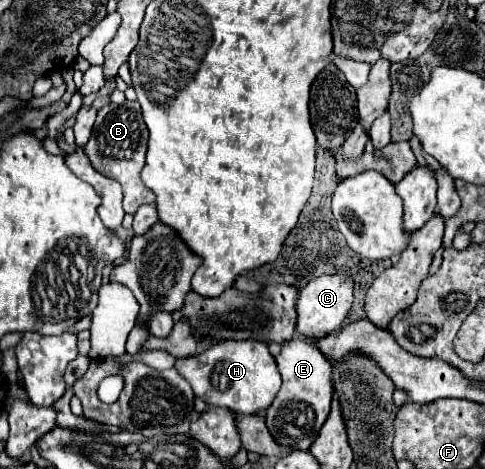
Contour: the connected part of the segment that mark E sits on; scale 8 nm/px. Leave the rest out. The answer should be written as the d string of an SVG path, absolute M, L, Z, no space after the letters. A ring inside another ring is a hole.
M292 339L292 341L288 341L288 345L282 345L280 355L276 357L276 365L282 375L282 387L280 387L276 399L272 401L270 409L266 411L268 429L280 443L288 443L294 449L308 451L308 447L318 437L318 431L330 413L330 401L332 401L332 391L334 391L332 389L332 363L324 357L324 353L320 353L320 349L314 343L304 341L304 339ZM282 407L312 407L312 411L314 411L312 429L308 433L304 433L302 437L290 437L286 433L286 429L278 427L278 423L276 423L276 415Z

